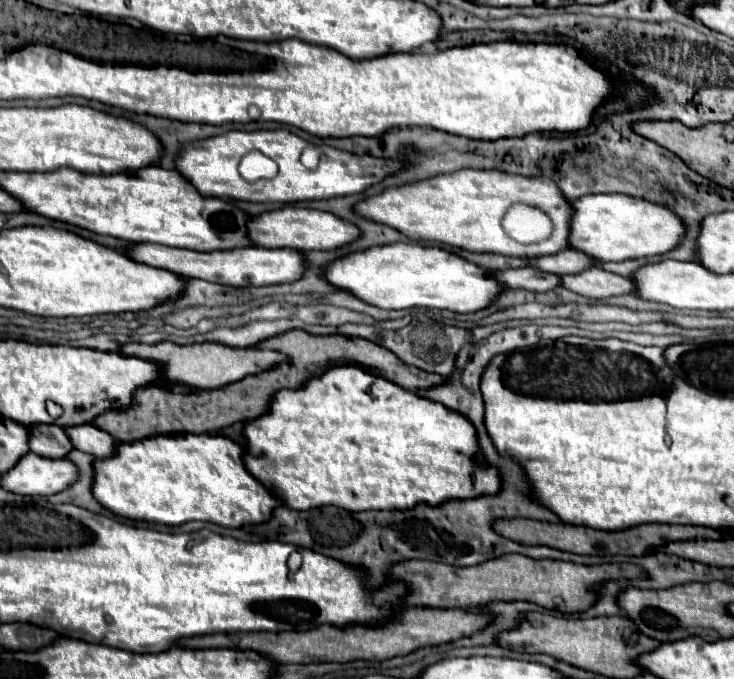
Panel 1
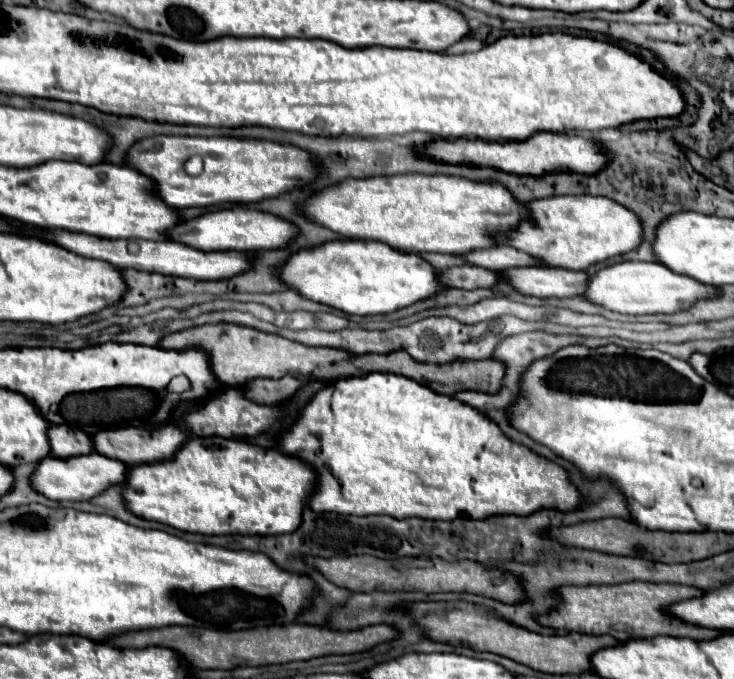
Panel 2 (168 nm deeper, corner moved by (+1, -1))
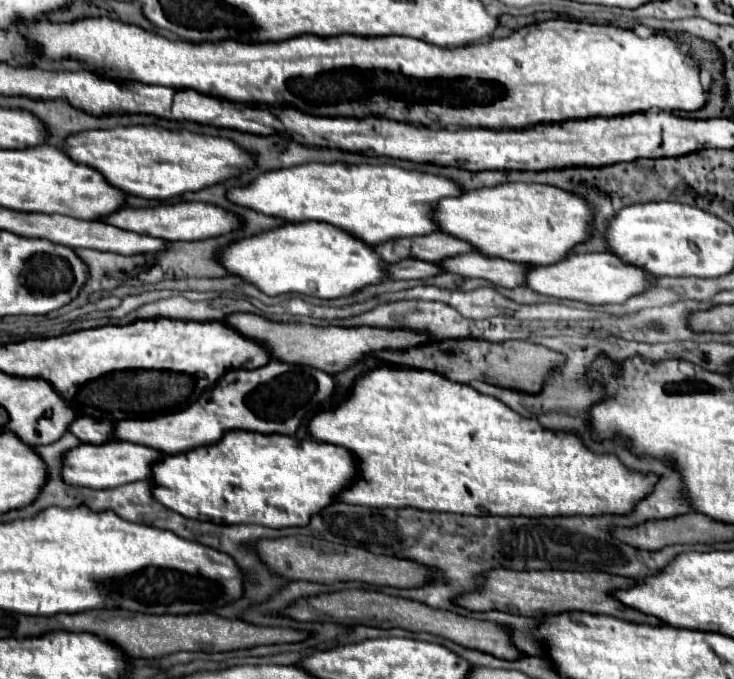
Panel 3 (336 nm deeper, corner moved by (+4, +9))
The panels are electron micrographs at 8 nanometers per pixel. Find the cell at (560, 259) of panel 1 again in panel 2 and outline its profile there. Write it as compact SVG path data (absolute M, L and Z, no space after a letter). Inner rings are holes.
M498 246L498 248L488 248L488 250L476 250L468 252L464 256L470 264L482 266L482 268L526 268L526 266L544 266L542 260L536 260L534 256L528 256L526 252L520 252L516 248L508 246Z

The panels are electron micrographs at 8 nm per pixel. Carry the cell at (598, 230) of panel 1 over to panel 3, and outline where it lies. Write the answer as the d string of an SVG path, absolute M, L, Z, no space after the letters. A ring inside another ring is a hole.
M501 184L493 188L477 188L477 190L463 190L459 196L443 198L433 208L433 222L443 234L449 234L453 238L459 238L467 244L471 244L479 254L487 258L503 258L517 264L547 264L557 262L561 254L567 254L573 250L575 244L585 242L589 230L587 222L591 220L591 210L585 206L583 198L577 198L575 194L569 194L565 190L557 190L555 186L541 186L541 184Z

